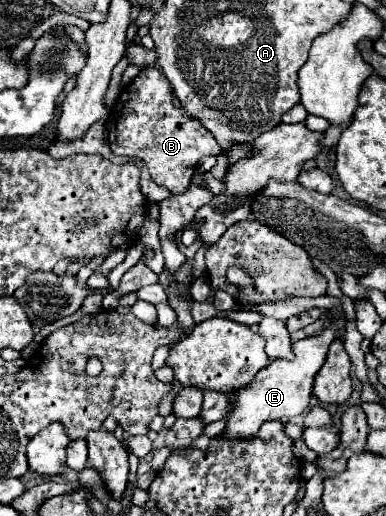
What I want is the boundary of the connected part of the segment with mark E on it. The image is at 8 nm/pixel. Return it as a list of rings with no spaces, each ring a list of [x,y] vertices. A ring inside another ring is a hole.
[[[345,317],[333,319],[333,321],[325,323],[319,335],[305,337],[305,339],[293,343],[293,347],[291,347],[293,355],[295,355],[293,361],[275,359],[275,361],[269,363],[269,367],[259,371],[255,381],[237,393],[235,407],[233,407],[229,419],[227,419],[227,427],[221,433],[221,439],[251,437],[267,421],[273,421],[273,419],[289,421],[291,417],[303,413],[309,407],[309,399],[311,399],[311,391],[313,391],[313,381],[315,381],[315,375],[319,373],[319,369],[325,363],[329,345],[335,339],[343,339],[345,327],[347,327],[347,319]]]

